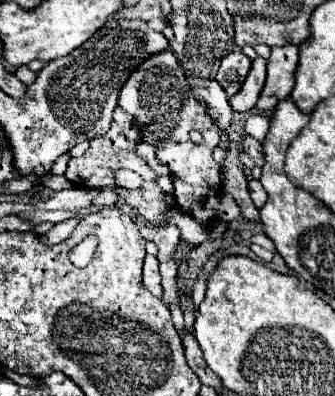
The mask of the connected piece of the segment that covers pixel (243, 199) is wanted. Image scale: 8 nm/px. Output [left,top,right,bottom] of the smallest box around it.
[220,142,260,222]

